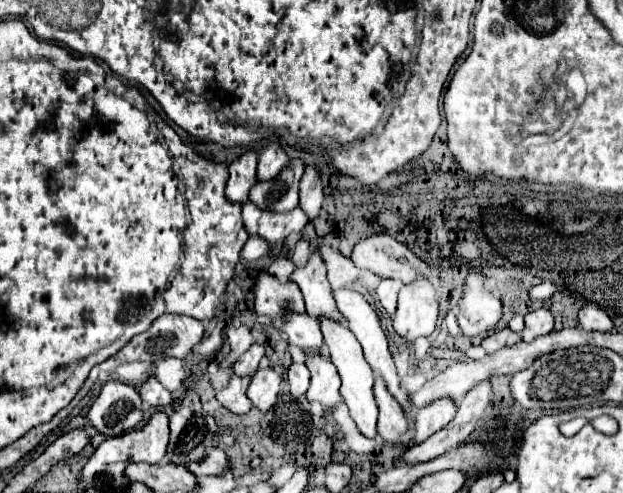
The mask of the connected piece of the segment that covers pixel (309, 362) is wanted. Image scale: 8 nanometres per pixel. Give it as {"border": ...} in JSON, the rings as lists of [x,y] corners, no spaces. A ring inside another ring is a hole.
{"border":[[[310,349],[304,353],[304,363],[312,375],[308,399],[320,401],[324,407],[334,407],[340,401],[340,377],[330,357],[318,349]]]}

